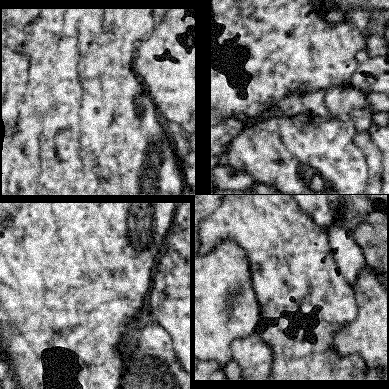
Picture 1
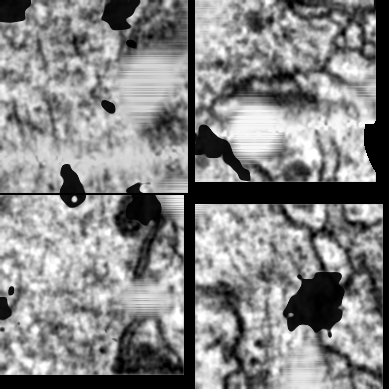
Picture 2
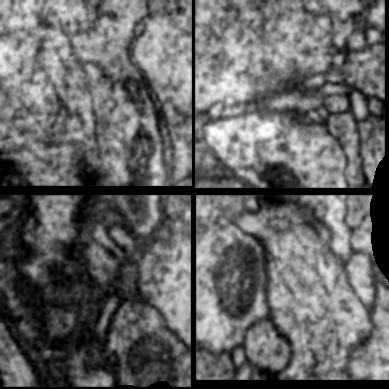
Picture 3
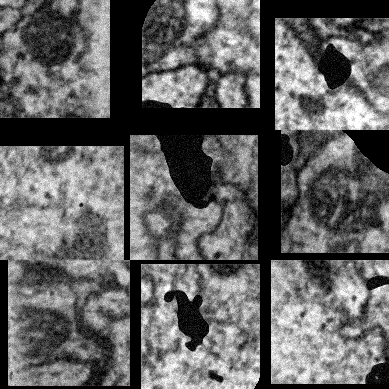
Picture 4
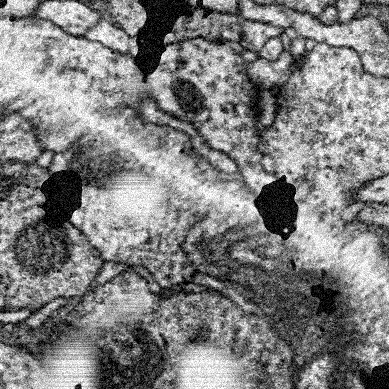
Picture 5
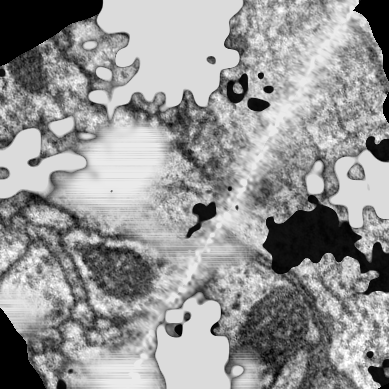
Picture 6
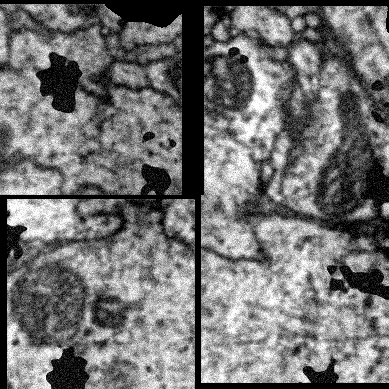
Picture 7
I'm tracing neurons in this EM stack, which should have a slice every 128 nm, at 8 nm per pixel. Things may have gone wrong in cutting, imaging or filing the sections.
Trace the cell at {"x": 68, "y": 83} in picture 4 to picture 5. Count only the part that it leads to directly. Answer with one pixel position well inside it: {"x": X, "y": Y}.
{"x": 204, "y": 83}

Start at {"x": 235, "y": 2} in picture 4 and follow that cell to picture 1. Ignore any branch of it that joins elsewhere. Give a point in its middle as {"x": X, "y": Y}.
{"x": 381, "y": 333}

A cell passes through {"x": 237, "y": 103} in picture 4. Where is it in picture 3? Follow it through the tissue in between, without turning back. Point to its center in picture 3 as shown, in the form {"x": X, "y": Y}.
{"x": 359, "y": 271}

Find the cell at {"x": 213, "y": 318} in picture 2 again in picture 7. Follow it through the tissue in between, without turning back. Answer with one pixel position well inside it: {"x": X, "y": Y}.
{"x": 38, "y": 203}

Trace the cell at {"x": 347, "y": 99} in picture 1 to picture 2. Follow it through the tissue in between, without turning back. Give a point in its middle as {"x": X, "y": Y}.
{"x": 320, "y": 86}

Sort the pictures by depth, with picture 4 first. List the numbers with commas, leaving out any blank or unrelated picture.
4, 7, 6, 2, 1, 3, 5

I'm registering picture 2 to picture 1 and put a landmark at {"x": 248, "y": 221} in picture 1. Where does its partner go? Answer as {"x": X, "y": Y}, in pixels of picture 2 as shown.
{"x": 237, "y": 241}

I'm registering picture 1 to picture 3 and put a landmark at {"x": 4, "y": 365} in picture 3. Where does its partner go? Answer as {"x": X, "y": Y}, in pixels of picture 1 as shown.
{"x": 3, "y": 376}

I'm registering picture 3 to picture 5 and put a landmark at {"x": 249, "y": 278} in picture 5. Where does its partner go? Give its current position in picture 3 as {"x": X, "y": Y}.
{"x": 109, "y": 140}

